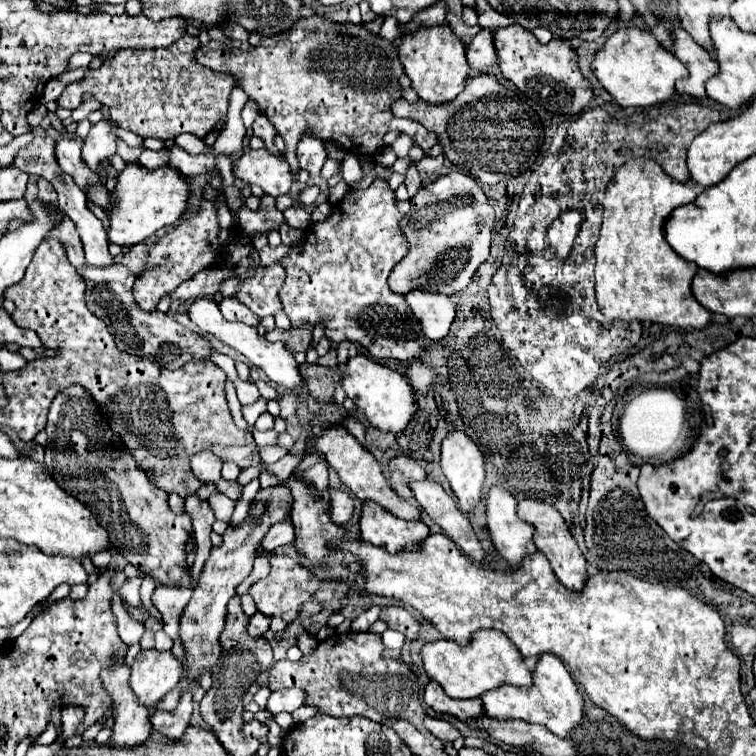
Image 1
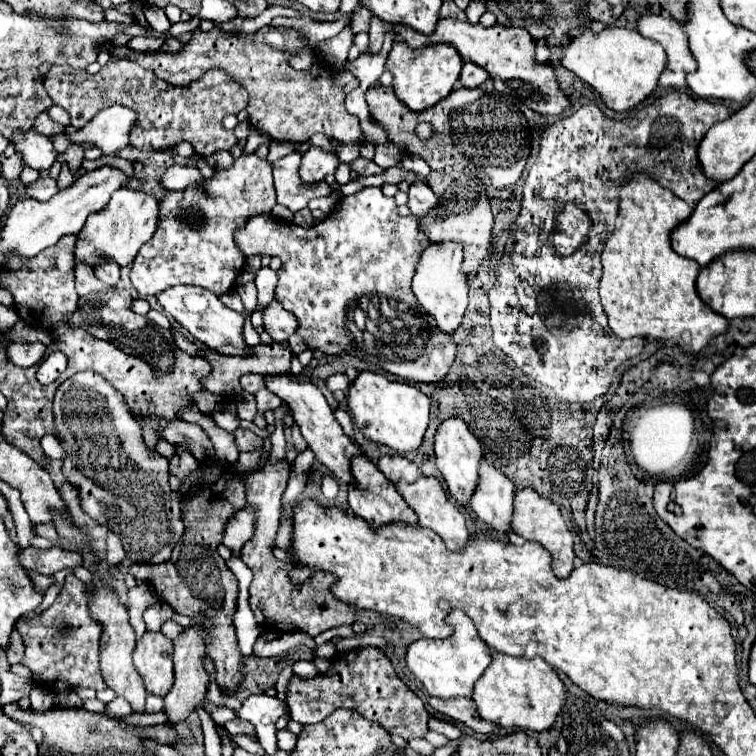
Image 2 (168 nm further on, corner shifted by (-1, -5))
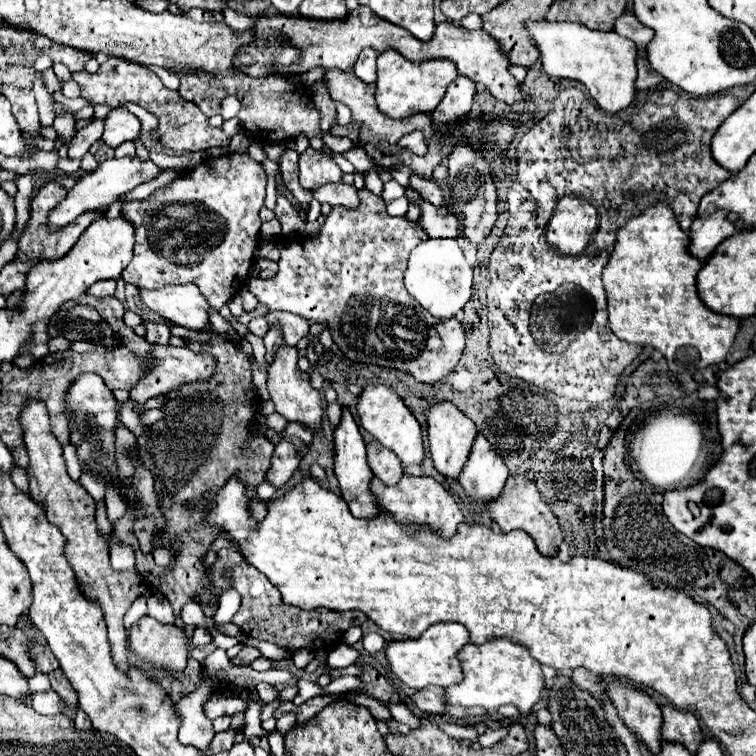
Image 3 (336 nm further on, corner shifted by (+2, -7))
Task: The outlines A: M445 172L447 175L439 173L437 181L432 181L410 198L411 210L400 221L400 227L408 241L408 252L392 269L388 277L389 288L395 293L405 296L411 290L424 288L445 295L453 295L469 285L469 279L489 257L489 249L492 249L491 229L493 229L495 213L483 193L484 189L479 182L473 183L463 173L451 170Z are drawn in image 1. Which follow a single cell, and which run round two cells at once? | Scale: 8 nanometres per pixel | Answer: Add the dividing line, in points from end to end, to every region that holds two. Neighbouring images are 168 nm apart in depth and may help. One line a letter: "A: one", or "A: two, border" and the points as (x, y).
A: one

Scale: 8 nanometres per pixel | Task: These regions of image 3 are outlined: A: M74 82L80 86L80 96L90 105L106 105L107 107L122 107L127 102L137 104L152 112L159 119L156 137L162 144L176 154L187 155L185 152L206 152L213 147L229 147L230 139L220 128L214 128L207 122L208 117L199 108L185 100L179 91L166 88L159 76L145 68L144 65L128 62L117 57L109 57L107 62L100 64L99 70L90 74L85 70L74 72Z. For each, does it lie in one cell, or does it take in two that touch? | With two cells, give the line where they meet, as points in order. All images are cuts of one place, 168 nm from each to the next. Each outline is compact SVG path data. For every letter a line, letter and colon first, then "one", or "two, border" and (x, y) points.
A: one

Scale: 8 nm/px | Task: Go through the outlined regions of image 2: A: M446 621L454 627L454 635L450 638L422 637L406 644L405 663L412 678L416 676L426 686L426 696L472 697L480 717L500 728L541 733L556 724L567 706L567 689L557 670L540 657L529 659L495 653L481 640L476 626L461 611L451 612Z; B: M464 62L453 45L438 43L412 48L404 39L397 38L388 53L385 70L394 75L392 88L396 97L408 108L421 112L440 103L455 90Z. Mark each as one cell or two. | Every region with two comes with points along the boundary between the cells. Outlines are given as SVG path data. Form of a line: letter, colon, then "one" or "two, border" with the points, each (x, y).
A: two, border (494, 652), (491, 655), (491, 662), (474, 684), (471, 696)
B: one

